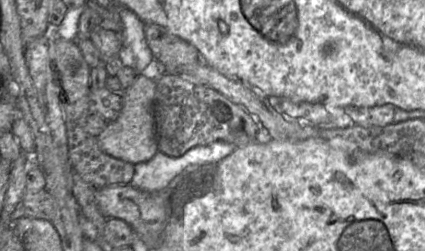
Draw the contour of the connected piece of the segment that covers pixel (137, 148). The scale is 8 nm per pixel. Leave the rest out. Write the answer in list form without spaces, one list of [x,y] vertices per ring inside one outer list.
[[[137,74],[133,84],[122,92],[119,116],[109,121],[105,130],[97,136],[98,145],[104,153],[135,165],[151,159],[158,152],[153,113],[155,87],[155,81]]]

